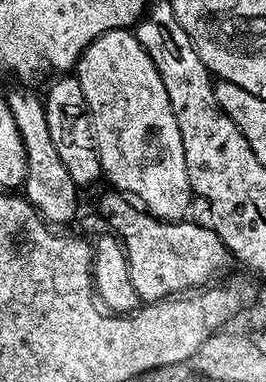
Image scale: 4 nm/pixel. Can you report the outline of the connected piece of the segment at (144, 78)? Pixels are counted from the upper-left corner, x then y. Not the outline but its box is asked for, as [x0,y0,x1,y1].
[74,29,194,222]

